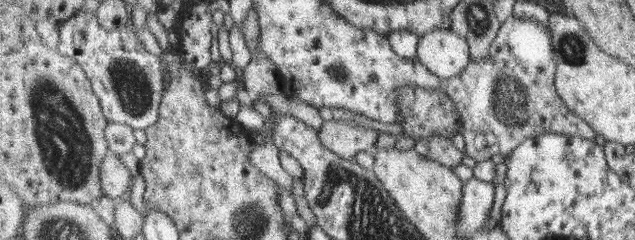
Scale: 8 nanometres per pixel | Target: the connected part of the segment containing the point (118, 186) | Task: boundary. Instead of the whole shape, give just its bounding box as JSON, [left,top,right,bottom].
[101,153,130,201]

